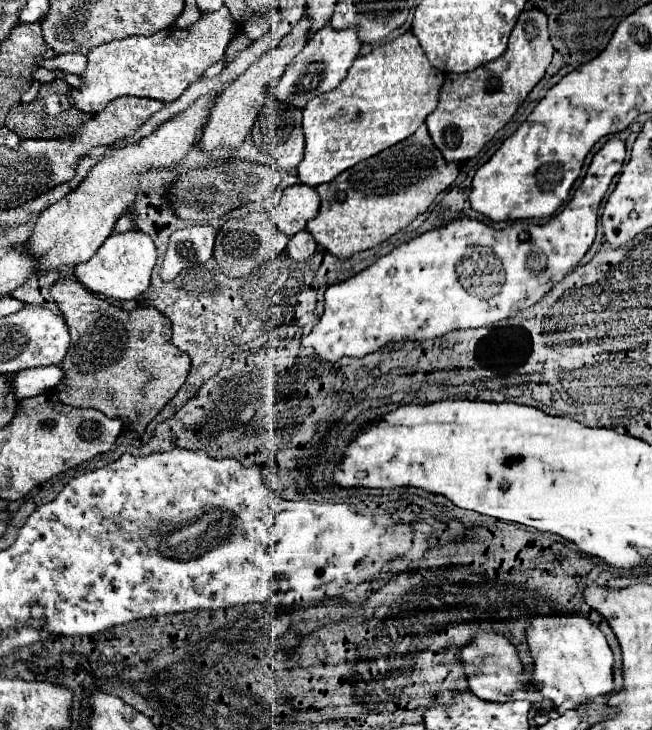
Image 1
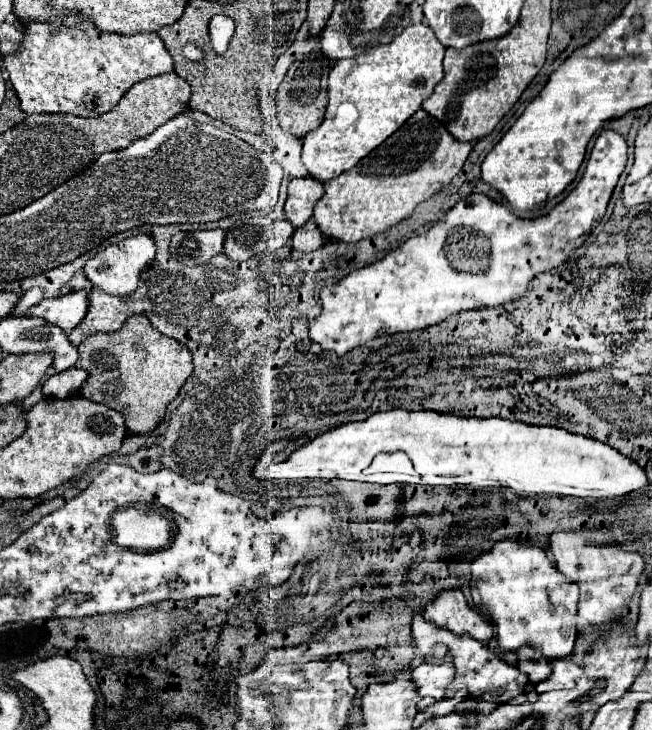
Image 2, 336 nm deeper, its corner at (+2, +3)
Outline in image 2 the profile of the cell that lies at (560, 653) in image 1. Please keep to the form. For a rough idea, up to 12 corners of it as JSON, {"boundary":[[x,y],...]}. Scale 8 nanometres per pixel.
{"boundary":[[497,542],[471,596],[503,652],[571,654],[579,588],[547,552]]}

